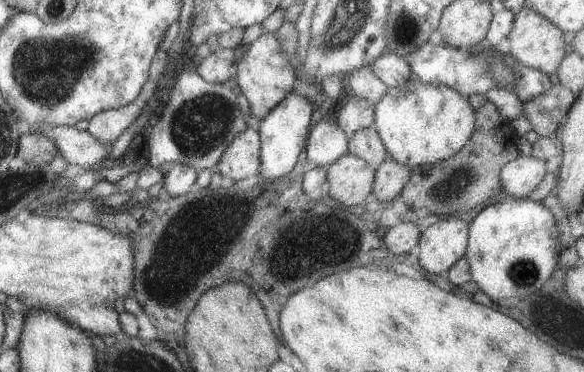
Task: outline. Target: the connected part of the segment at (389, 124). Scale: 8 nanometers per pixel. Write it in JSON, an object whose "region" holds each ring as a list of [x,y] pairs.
{"region":[[[411,77],[402,85],[387,89],[386,95],[375,105],[372,125],[354,133],[349,139],[347,151],[375,167],[389,155],[395,162],[412,170],[458,153],[475,127],[475,110],[467,97],[455,89]]]}

